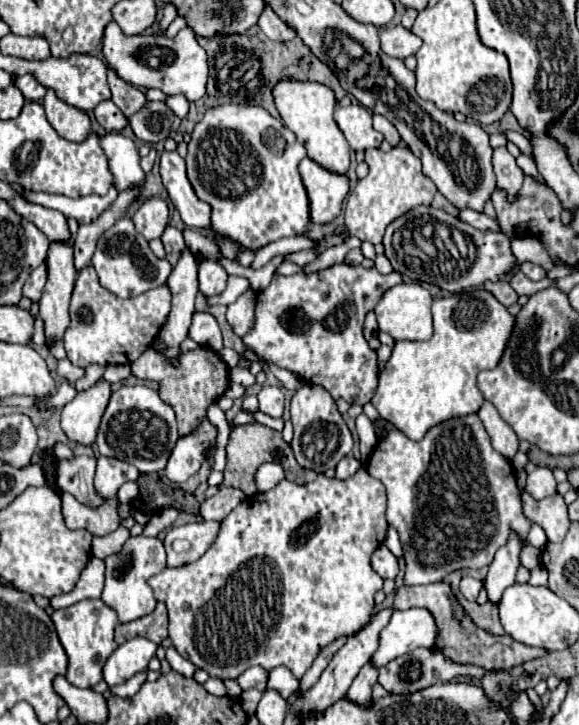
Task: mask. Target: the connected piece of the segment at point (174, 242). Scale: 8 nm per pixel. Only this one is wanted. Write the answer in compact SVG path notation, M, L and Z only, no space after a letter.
M167 226L163 236L163 246L165 246L165 252L181 252L185 248L185 240L183 240L183 234L181 230L173 228L173 226Z

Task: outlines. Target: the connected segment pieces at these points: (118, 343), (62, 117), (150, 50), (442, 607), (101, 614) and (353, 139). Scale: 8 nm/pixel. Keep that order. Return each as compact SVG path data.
M87 266L79 272L71 298L71 324L63 336L67 358L81 368L87 368L89 364L131 364L137 360L137 356L153 346L159 328L167 320L169 308L171 292L165 284L161 288L143 292L141 296L121 300L107 288L101 288L95 268Z
M47 90L43 108L49 124L57 130L59 136L71 142L83 142L91 134L91 118L87 112L65 104L53 90Z
M111 20L103 32L103 56L107 66L133 86L159 88L169 96L185 94L189 102L195 102L205 94L205 82L209 74L207 54L199 46L193 32L189 32L189 28L179 30L175 38L167 38L165 34L125 36L119 24Z
M435 582L435 584L425 584L425 586L401 586L395 592L395 610L409 610L413 606L429 608L433 612L433 616L437 618L437 626L439 626L437 648L455 662L477 664L477 666L483 666L487 670L493 670L493 668L509 670L513 666L521 666L533 658L547 654L543 648L531 648L531 646L525 646L525 644L513 640L509 634L493 636L491 632L477 628L473 624L473 620L467 620L467 628L463 628L463 616L459 614L459 606L455 608L453 590L447 582Z
M87 598L87 600L81 600L77 604L69 606L69 608L55 610L51 614L51 620L55 624L61 646L65 648L67 658L69 658L65 678L73 686L79 686L79 688L91 688L99 680L103 680L101 668L103 668L105 660L111 656L111 652L117 648L117 644L113 640L113 630L119 624L117 614L103 600Z
M353 102L347 108L337 106L335 122L339 124L339 128L353 152L367 150L367 148L379 148L383 142L383 135L377 130L373 130L373 126L371 126L371 112L365 110L357 102Z

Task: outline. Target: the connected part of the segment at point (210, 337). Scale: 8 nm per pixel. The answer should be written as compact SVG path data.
M195 312L193 314L193 324L189 328L189 338L193 338L201 346L209 346L211 350L221 350L221 330L213 314L207 312Z

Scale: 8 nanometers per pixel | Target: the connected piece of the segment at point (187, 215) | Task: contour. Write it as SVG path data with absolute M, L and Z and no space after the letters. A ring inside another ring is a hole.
M177 152L161 154L161 178L183 222L189 228L211 230L211 224L209 224L211 208L203 200L197 200L197 194L193 192L193 186L189 184L189 178L187 178L185 160Z

